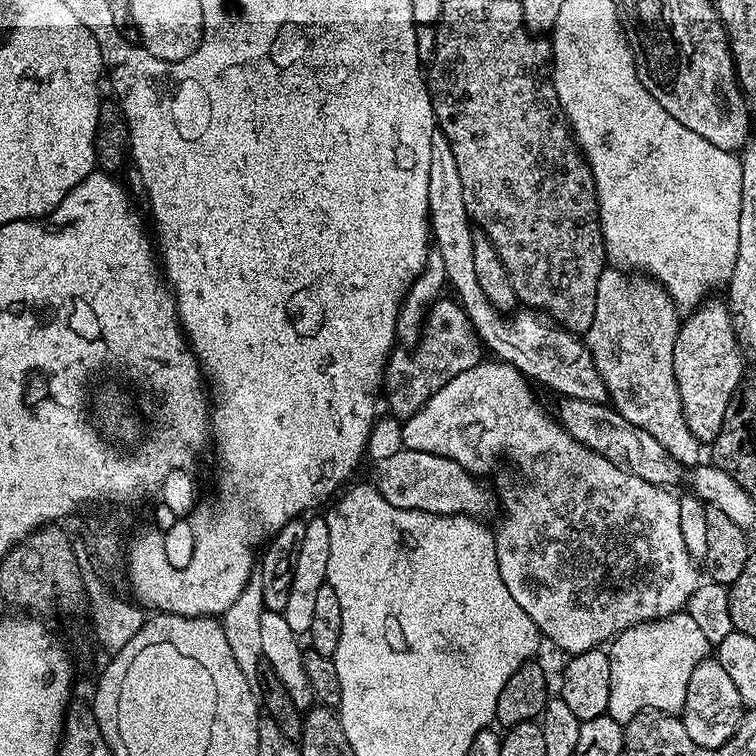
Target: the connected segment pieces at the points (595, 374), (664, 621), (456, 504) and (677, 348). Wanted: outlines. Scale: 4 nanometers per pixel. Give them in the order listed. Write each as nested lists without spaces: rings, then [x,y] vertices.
[[[440,142],[435,145],[434,155],[430,170],[430,198],[428,199],[428,209],[430,211],[430,234],[434,239],[435,251],[440,252],[447,283],[453,288],[455,299],[458,301],[464,313],[470,318],[472,327],[475,328],[480,337],[483,347],[488,348],[496,360],[514,366],[517,370],[527,376],[529,381],[537,385],[545,384],[552,392],[561,392],[561,397],[569,400],[589,400],[590,402],[605,403],[608,400],[608,391],[602,382],[602,374],[598,372],[598,366],[587,343],[577,333],[567,332],[561,324],[555,320],[549,320],[547,316],[535,311],[521,311],[521,316],[511,324],[509,317],[505,313],[499,312],[490,302],[482,290],[481,283],[478,282],[478,273],[474,271],[474,238],[472,237],[474,225],[468,219],[466,210],[466,198],[462,192],[462,177],[458,172],[458,162],[454,160],[454,154],[447,143]]]
[[[668,616],[628,628],[607,645],[610,658],[610,702],[607,715],[625,725],[639,712],[653,708],[679,713],[686,702],[690,674],[684,672],[684,656],[668,656]]]
[[[403,450],[396,459],[385,467],[380,476],[378,491],[390,506],[398,506],[402,510],[418,510],[426,514],[442,514],[443,516],[475,516],[484,518],[487,512],[497,511],[498,500],[483,484],[483,479],[467,472],[458,462],[453,460],[441,462],[425,452]]]
[[[709,299],[683,319],[674,342],[674,378],[682,398],[682,412],[690,432],[702,442],[718,438],[726,406],[730,406],[730,398],[741,387],[744,376],[746,352],[732,324],[732,309],[723,299],[716,299]]]

